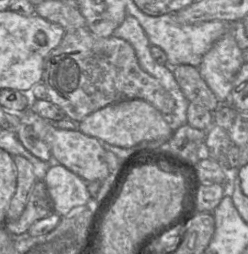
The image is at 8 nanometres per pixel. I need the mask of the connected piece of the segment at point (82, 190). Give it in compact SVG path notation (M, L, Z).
M51 163L44 182L54 211L62 217L92 205L87 182L59 163Z

